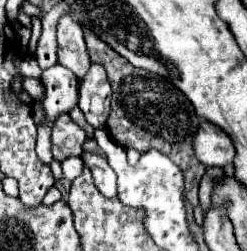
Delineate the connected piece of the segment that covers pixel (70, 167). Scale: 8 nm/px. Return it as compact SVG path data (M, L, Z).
M69 157L69 159L65 159L61 163L61 167L63 167L63 177L69 179L69 181L73 181L81 173L83 161L81 161L81 157Z

